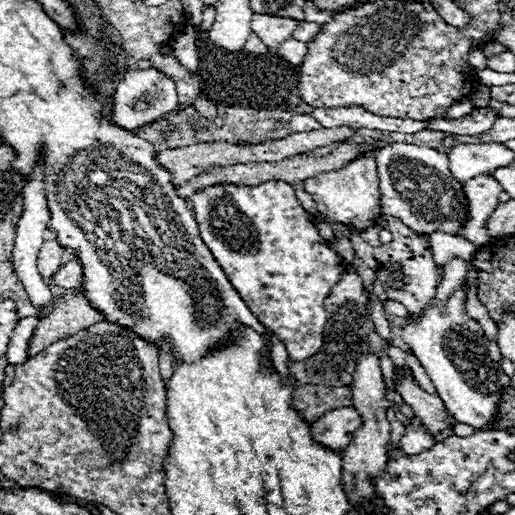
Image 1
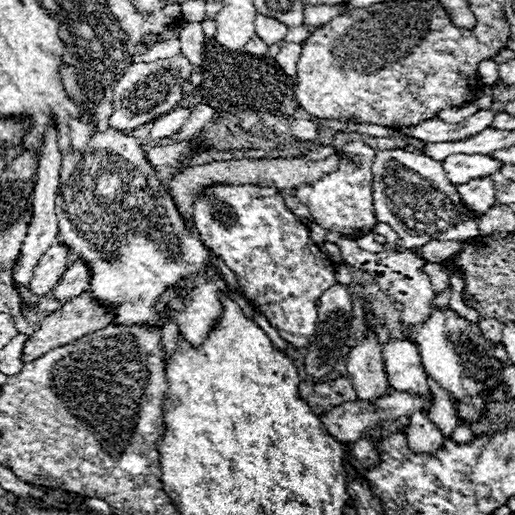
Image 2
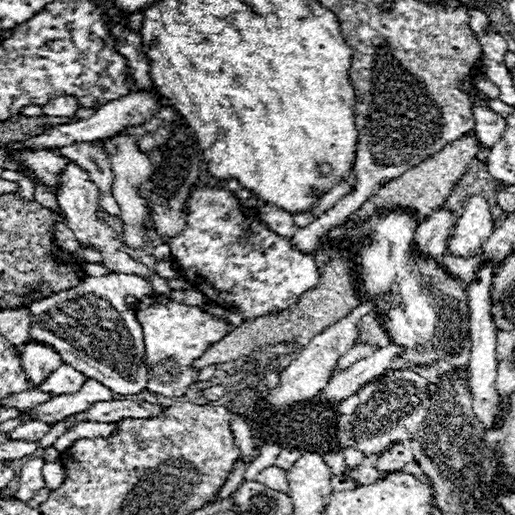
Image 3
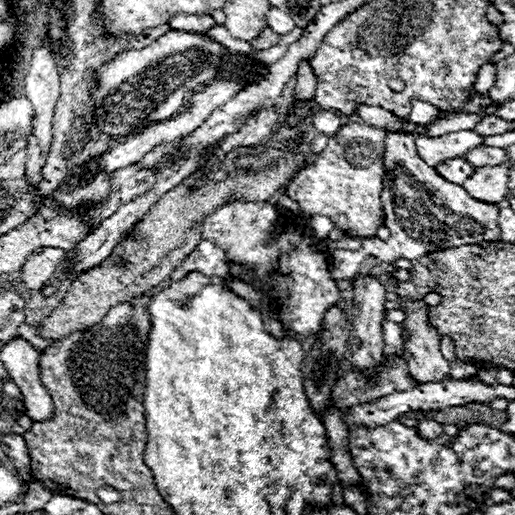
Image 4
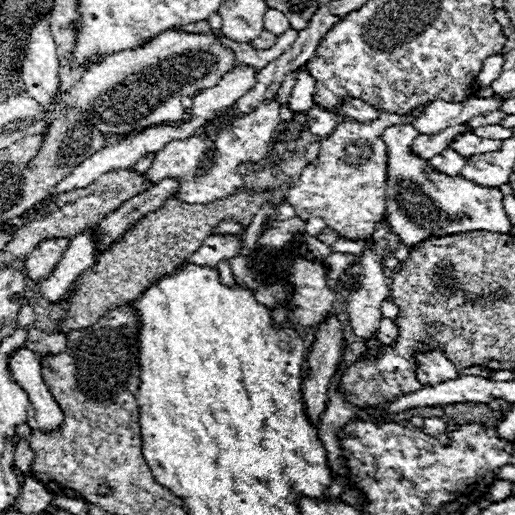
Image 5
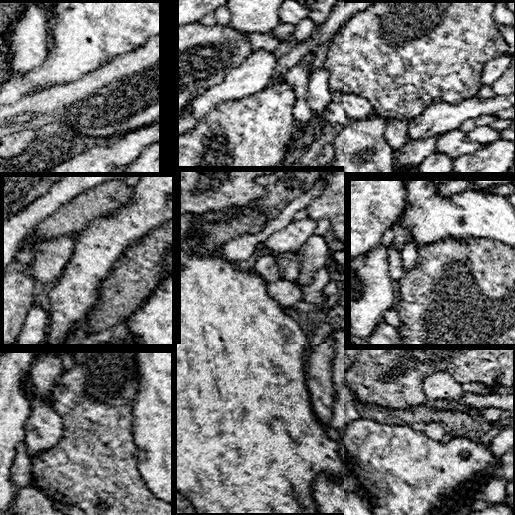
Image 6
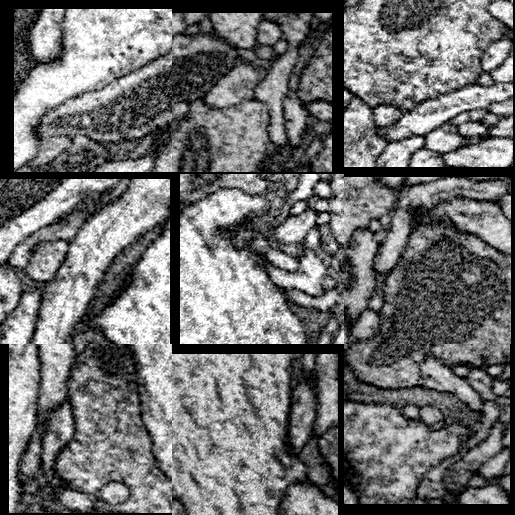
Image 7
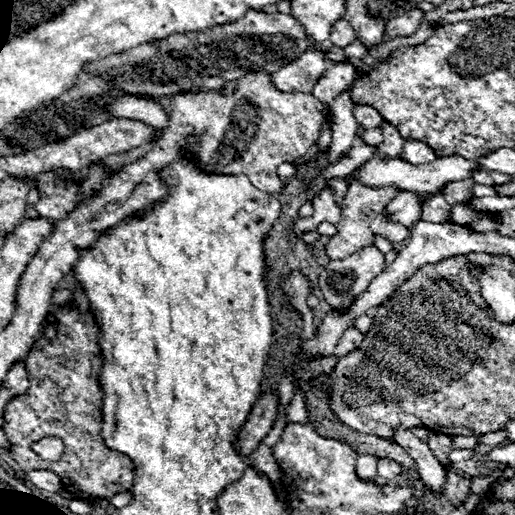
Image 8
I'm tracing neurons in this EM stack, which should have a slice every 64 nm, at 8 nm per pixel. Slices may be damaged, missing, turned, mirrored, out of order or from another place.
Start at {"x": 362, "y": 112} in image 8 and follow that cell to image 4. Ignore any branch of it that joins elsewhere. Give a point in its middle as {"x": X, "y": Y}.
{"x": 375, "y": 116}

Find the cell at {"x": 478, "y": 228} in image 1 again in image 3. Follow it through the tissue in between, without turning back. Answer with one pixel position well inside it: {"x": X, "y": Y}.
{"x": 37, "y": 361}

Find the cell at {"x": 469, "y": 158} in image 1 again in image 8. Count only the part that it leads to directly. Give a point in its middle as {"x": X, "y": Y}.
{"x": 436, "y": 210}

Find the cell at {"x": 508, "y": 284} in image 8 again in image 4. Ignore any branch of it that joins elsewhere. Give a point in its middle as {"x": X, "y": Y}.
{"x": 422, "y": 213}

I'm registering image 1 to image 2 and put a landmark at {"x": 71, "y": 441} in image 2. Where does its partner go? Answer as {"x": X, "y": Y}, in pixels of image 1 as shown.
{"x": 75, "y": 443}

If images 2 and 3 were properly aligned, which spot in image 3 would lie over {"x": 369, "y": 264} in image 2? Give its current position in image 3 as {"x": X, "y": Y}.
{"x": 135, "y": 266}

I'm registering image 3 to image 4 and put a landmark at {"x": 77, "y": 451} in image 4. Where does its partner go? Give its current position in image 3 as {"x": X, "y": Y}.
{"x": 421, "y": 41}

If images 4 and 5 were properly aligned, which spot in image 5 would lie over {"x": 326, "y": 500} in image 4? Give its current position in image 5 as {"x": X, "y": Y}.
{"x": 324, "y": 506}

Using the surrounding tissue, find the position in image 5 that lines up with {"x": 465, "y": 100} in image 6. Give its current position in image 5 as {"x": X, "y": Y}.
{"x": 465, "y": 97}

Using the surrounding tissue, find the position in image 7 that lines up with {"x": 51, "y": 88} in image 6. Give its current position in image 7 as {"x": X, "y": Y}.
{"x": 76, "y": 93}

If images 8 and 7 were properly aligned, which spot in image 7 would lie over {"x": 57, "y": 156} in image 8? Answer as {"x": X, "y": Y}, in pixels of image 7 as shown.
{"x": 35, "y": 218}

